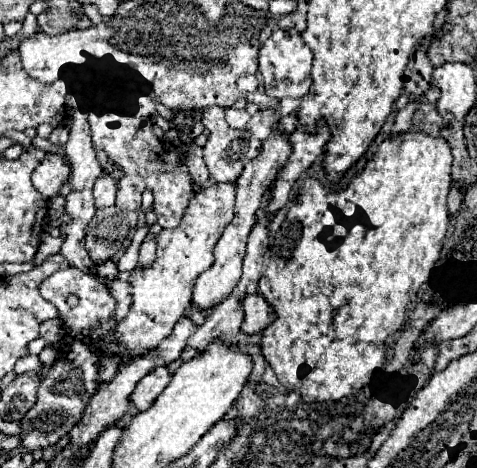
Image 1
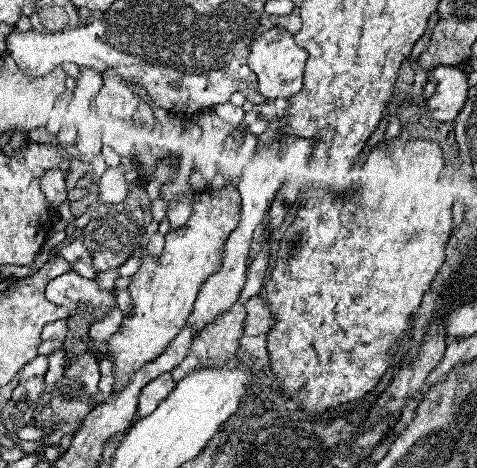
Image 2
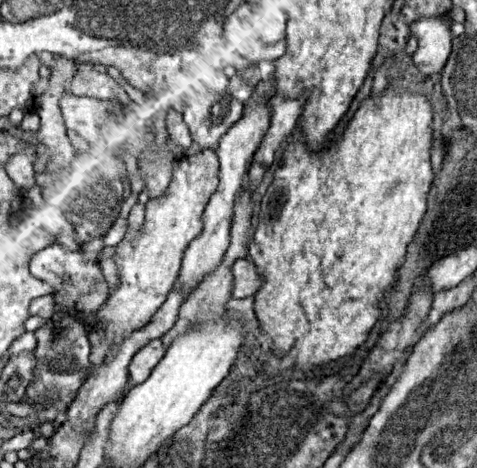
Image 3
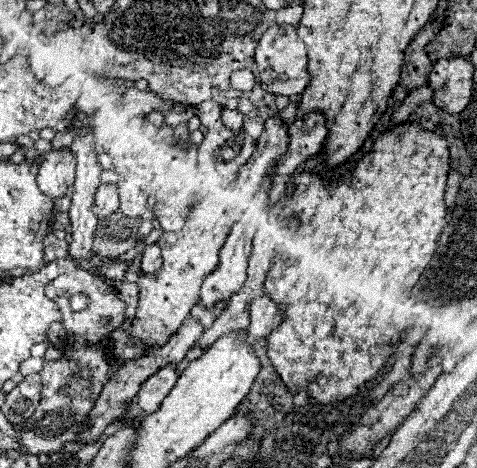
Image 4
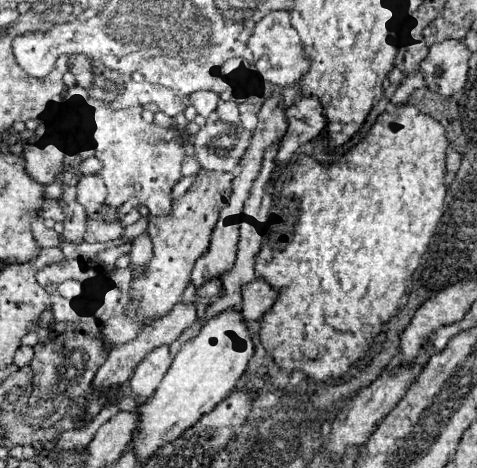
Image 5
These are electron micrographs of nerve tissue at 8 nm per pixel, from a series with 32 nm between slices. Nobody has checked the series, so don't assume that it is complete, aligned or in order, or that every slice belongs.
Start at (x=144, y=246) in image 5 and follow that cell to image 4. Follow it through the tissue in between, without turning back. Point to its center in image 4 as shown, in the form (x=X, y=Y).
(x=152, y=259)

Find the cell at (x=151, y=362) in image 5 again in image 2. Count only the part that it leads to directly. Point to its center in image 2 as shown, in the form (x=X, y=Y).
(x=157, y=392)

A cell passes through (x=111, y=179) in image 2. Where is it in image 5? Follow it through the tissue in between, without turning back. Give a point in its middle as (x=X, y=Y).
(x=93, y=193)

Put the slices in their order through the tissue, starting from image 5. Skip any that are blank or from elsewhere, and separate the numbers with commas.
5, 4, 1, 3, 2

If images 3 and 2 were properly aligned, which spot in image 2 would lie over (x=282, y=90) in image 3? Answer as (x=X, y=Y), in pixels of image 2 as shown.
(x=296, y=126)

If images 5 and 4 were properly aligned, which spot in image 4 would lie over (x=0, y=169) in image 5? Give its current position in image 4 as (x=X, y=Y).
(x=13, y=179)

